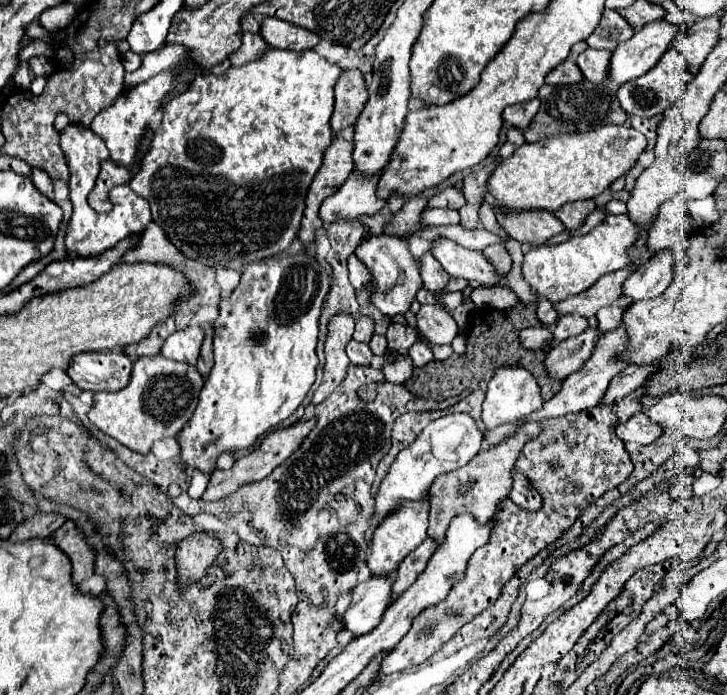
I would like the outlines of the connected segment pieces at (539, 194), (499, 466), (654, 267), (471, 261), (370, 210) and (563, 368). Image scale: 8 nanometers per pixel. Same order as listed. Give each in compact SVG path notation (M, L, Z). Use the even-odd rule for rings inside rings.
M604 124L594 128L592 132L576 132L576 134L552 134L540 142L520 146L510 158L502 160L488 180L488 192L494 198L494 208L506 210L540 210L546 208L548 212L556 212L560 206L576 200L596 198L604 192L616 178L624 176L638 160L638 156L646 148L646 138L642 132L634 130L632 126L620 124Z
M526 422L524 426L520 426L510 438L506 438L504 442L500 442L500 446L492 446L488 450L480 450L476 454L476 458L472 458L472 462L468 462L468 466L462 466L460 470L454 470L450 474L442 474L434 480L432 488L430 488L430 526L428 526L428 536L434 538L434 542L438 546L444 544L446 538L446 528L450 524L450 520L458 514L472 514L480 524L488 522L500 500L504 500L510 494L512 488L512 468L516 466L516 458L522 452L522 446L536 438L540 434L540 426L536 422ZM460 482L472 482L472 490L468 490L468 494L460 494Z
M672 248L660 250L650 256L650 260L638 266L636 272L624 282L624 296L632 300L656 298L672 282L672 266L676 264L676 254Z
M436 236L430 242L430 252L450 276L478 280L482 286L502 284L502 278L494 272L492 264L478 250L468 250L450 238Z
M352 170L344 186L332 196L328 196L320 206L320 216L326 224L336 222L340 218L358 218L358 216L374 216L380 212L386 202L376 196L376 184L380 174L360 174Z
M598 328L584 330L582 336L568 338L560 344L554 344L546 356L546 370L552 378L564 380L568 374L572 374L576 368L580 368L588 356L592 356L592 350L600 338Z

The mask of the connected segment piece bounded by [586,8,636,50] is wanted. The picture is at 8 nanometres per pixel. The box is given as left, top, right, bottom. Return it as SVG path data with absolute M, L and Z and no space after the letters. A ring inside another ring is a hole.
M606 8L598 28L592 32L592 36L586 42L592 48L614 50L618 42L624 42L624 40L632 38L634 32L636 30L632 30L632 26L628 26L628 22L616 10L608 10Z

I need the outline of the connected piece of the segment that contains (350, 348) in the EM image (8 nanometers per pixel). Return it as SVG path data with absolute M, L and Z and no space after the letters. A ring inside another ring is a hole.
M350 340L348 346L346 346L346 354L350 358L352 364L356 366L368 366L370 364L370 358L374 356L368 348L366 342L356 342L356 340Z

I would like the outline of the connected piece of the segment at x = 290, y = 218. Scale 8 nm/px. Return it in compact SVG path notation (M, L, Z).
M272 48L268 50L264 56L260 56L258 60L252 60L240 68L234 68L230 66L224 74L220 76L214 76L210 72L206 74L198 74L192 82L192 86L184 92L184 94L178 94L174 98L170 98L166 102L164 108L162 102L166 100L168 92L172 92L174 88L174 78L176 74L172 70L164 70L160 74L156 74L154 78L146 80L144 84L140 84L138 88L132 88L132 90L124 90L116 102L102 110L90 124L92 132L96 136L100 136L112 156L114 162L120 162L120 164L126 164L126 166L132 166L134 158L136 158L136 150L138 150L138 144L140 140L144 138L146 134L146 128L152 128L154 130L154 138L152 138L152 144L148 148L148 152L144 154L142 162L140 162L140 172L136 176L132 176L130 180L130 188L140 194L142 198L148 200L150 204L150 210L152 210L152 220L164 230L164 234L170 238L170 242L186 256L186 258L192 258L192 260L198 260L202 264L208 264L212 268L232 268L232 270L238 270L238 268L244 268L246 264L254 264L254 262L260 262L264 258L270 258L270 256L276 256L280 254L284 248L290 246L290 242L296 238L296 232L300 228L300 220L302 220L302 214L304 214L304 198L306 198L306 192L308 192L308 186L312 184L312 178L316 174L316 170L320 168L320 160L322 160L322 154L324 150L328 148L328 144L332 142L332 130L330 130L330 116L332 116L332 110L334 110L334 84L336 84L336 78L342 74L342 70L336 66L336 64L330 64L326 58L322 58L320 54L316 54L314 50L302 50L302 52L294 52L294 50L278 50L278 48Z

